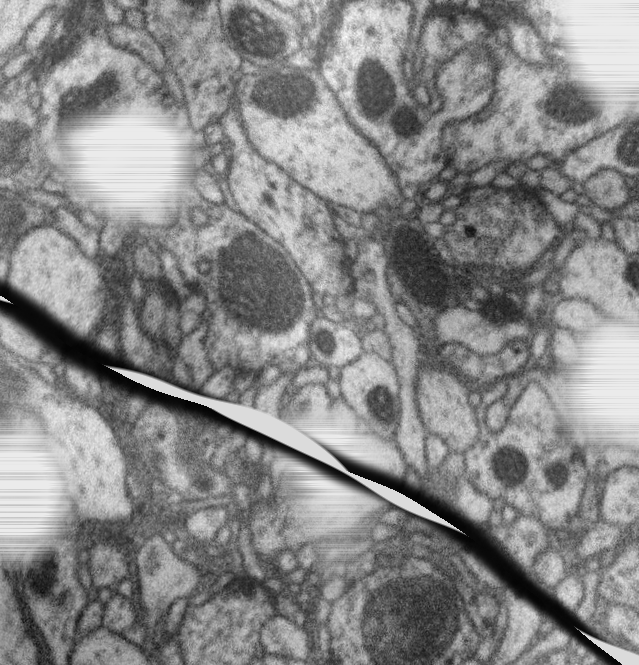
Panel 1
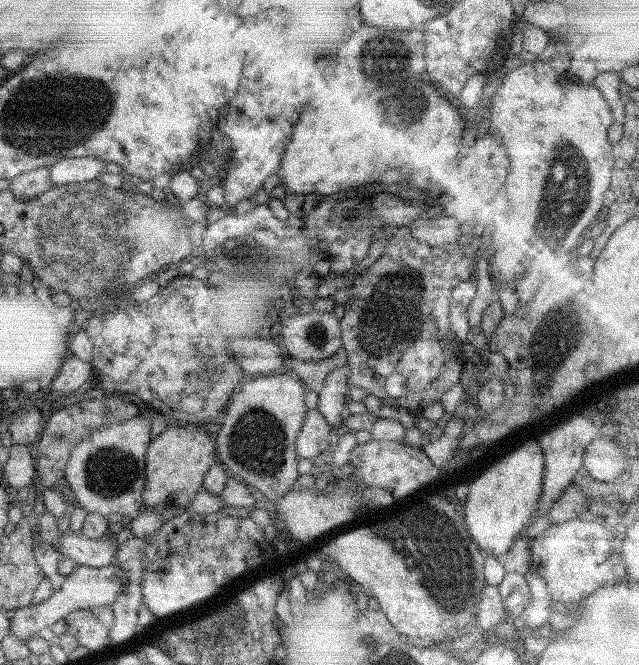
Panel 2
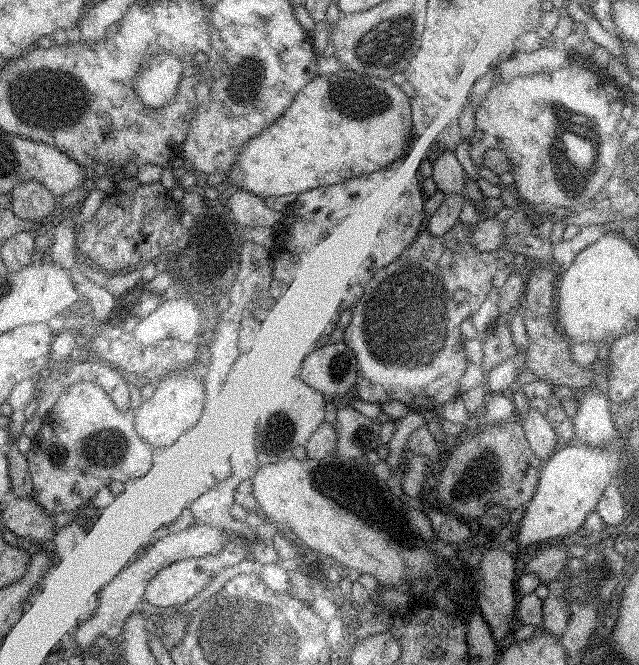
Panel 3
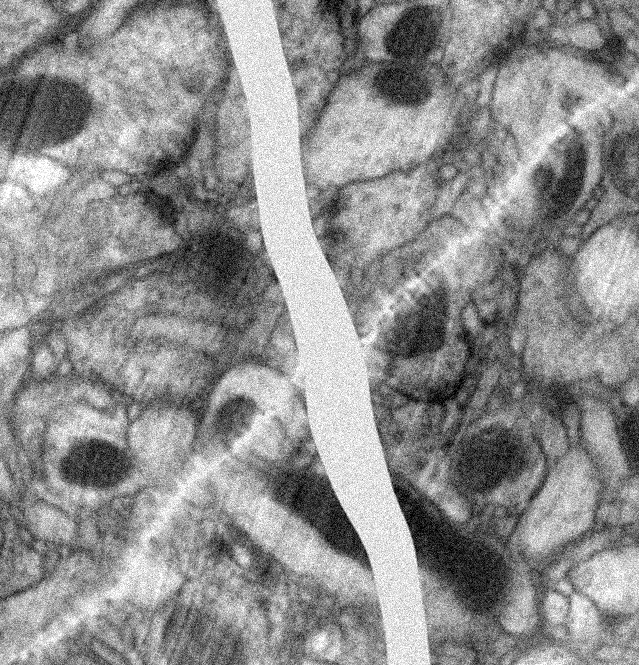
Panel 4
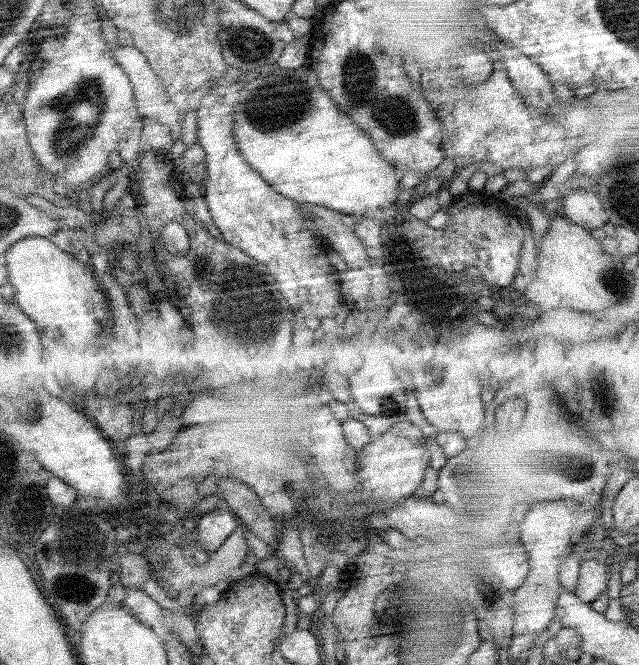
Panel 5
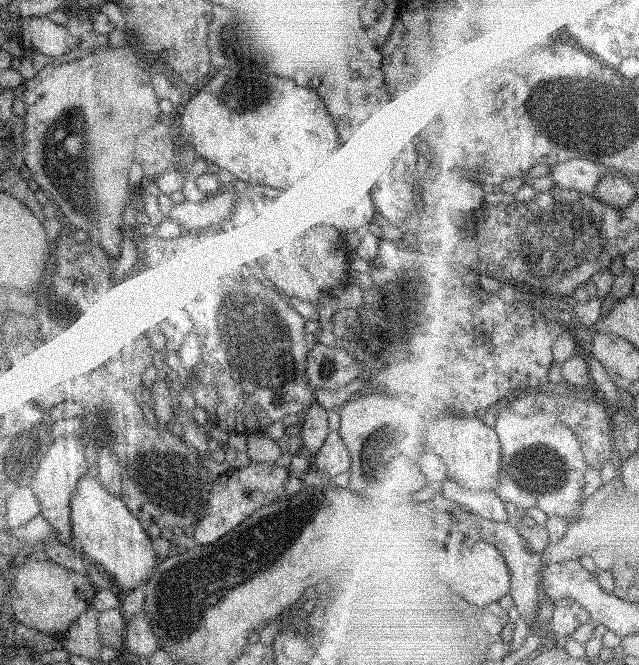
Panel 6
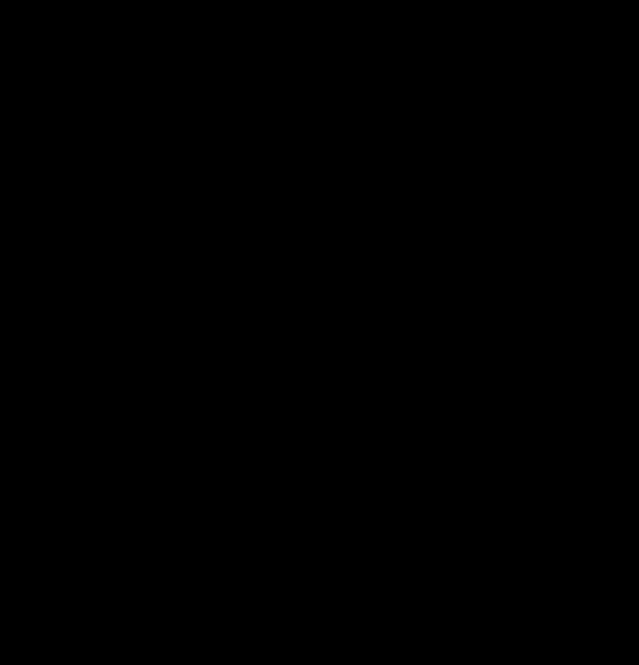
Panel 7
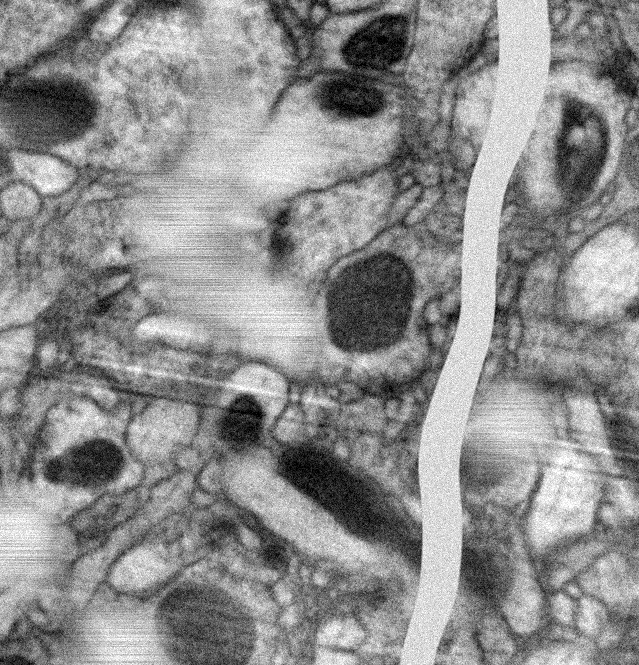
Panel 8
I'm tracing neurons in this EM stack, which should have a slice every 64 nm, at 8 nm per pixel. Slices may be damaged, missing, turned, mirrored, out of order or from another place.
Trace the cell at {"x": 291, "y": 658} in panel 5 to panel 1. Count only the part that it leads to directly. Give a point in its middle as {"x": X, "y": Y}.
{"x": 282, "y": 638}

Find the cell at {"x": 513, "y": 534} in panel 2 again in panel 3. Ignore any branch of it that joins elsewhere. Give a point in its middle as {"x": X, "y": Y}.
{"x": 573, "y": 480}

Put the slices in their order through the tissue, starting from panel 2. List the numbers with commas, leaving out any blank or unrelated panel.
2, 6, 4, 8, 3, 1, 5

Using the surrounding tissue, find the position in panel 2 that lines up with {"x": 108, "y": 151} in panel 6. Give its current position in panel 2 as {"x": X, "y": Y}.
{"x": 528, "y": 174}

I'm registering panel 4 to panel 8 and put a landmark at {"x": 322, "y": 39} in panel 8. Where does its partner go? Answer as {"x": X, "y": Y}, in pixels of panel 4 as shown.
{"x": 368, "y": 28}

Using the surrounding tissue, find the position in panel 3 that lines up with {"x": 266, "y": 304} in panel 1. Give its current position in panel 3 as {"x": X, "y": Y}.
{"x": 399, "y": 337}

